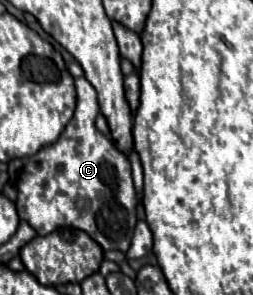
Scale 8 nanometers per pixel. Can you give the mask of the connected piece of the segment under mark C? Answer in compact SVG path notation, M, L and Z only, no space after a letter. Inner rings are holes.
M79 77L75 79L75 91L77 107L61 137L25 159L17 187L17 213L37 231L37 235L47 235L59 227L81 229L105 251L117 249L125 253L137 223L131 163L115 149L107 135L95 129L99 103L91 83L85 77ZM79 199L87 199L87 205L77 207Z

